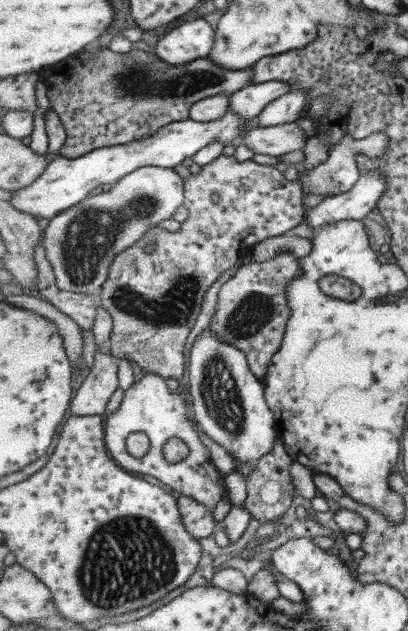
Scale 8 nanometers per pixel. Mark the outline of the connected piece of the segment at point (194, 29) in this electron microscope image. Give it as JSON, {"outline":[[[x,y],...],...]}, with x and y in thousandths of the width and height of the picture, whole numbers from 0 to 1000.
{"outline":[[[493,29],[461,33],[404,54],[377,76],[385,87],[431,105],[517,89],[529,48]]]}

